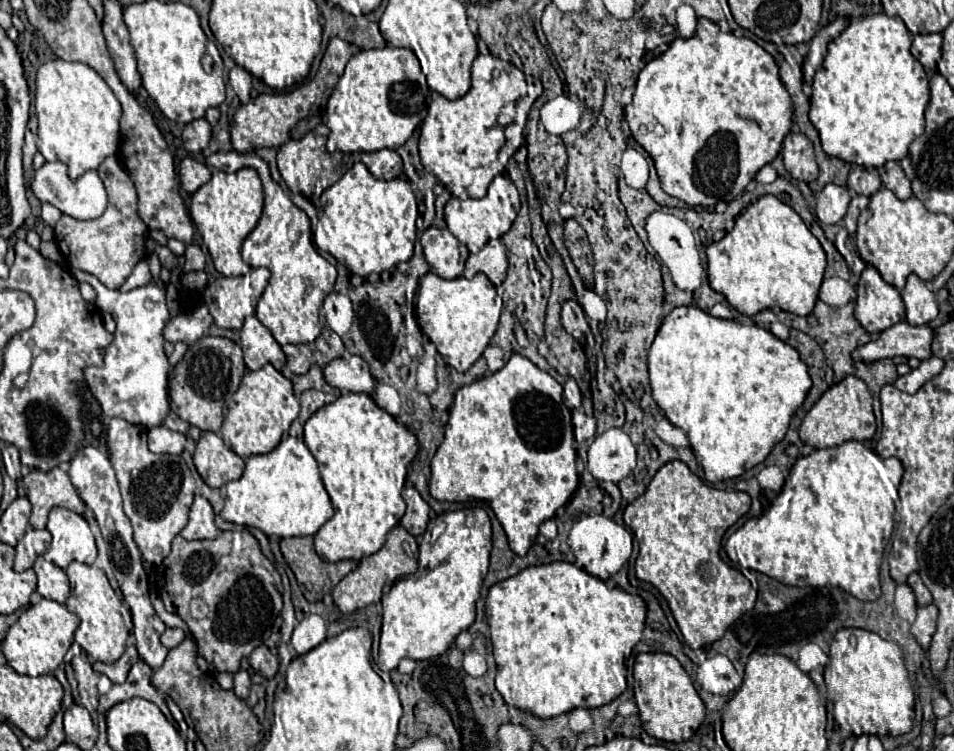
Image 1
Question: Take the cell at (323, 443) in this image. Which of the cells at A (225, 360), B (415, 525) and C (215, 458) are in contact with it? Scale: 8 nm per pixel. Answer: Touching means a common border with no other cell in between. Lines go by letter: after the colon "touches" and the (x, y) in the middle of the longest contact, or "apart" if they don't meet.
A: apart
B: touches (404, 503)
C: apart

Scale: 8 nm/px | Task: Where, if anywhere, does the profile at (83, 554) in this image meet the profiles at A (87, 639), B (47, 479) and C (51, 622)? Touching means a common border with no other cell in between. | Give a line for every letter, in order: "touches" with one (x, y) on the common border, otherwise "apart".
A: touches (79, 561)
B: touches (62, 507)
C: apart

